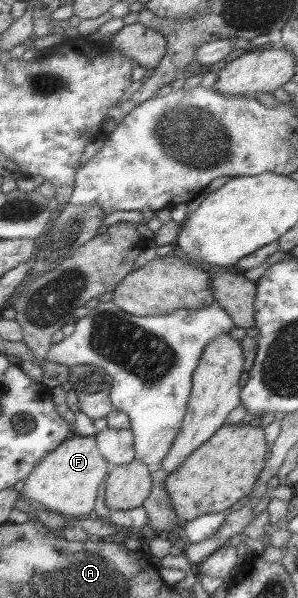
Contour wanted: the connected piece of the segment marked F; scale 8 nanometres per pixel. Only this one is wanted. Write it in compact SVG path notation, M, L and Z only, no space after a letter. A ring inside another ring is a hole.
M70 435L27 474L18 495L36 506L41 503L46 510L61 515L93 515L99 483L109 469L109 464L96 449L94 436Z

